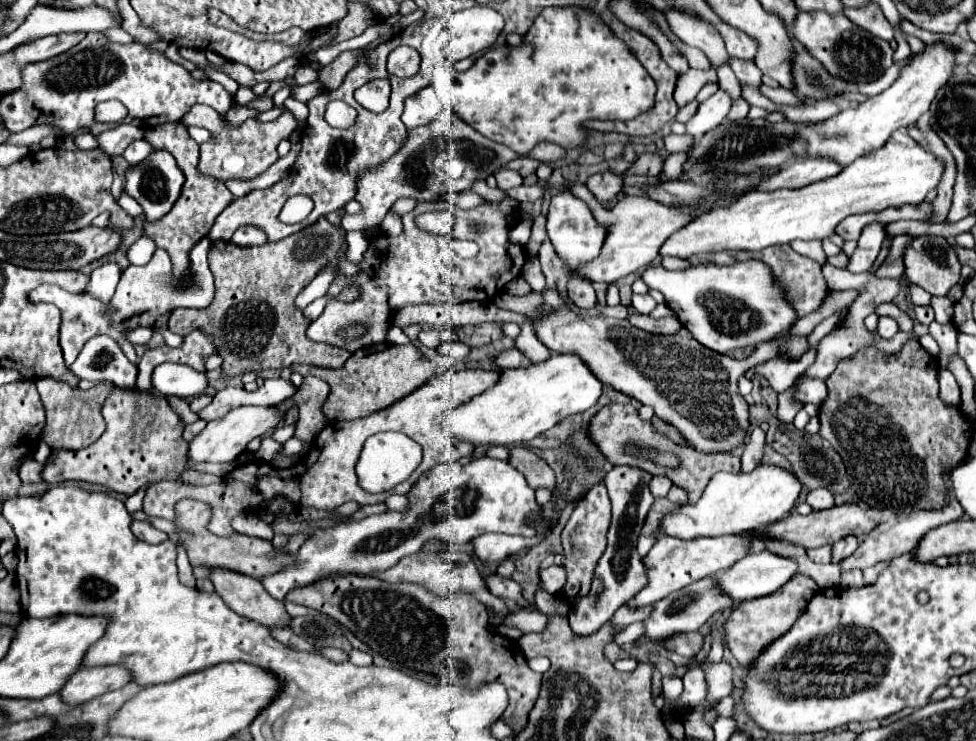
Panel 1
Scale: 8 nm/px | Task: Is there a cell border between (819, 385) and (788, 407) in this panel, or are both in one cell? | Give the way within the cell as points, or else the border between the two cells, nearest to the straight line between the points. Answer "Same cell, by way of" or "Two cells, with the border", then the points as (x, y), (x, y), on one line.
Two cells, with the border (794, 386), (794, 399), (803, 407)

